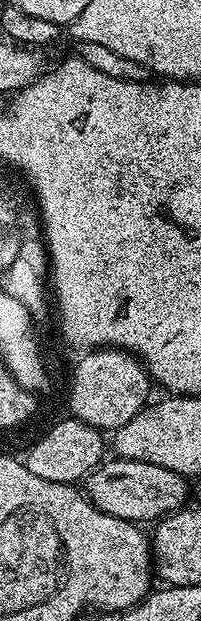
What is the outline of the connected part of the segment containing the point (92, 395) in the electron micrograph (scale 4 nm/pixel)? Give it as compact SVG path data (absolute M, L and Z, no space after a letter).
M96 354L82 363L74 380L73 407L87 420L84 424L103 432L120 429L148 404L152 379L132 354Z

